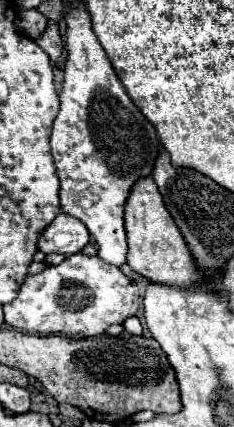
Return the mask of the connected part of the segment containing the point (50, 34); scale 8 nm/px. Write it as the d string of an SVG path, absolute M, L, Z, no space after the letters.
M50 21L46 33L40 39L36 39L36 43L50 55L52 61L58 61L64 55L64 41L60 35L60 27L54 21Z

